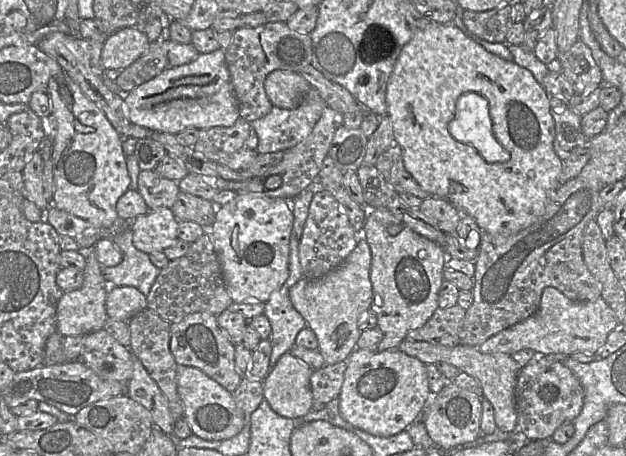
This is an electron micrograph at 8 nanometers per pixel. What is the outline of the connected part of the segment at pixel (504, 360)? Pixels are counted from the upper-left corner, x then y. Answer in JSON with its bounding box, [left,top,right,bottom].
[395,339,521,433]

